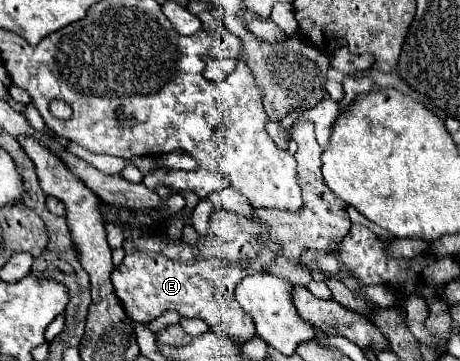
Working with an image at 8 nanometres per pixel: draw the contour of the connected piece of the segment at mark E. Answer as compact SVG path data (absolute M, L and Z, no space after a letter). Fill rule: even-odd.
M214 209L210 215L210 233L206 237L198 237L196 245L184 243L184 239L170 239L162 229L158 227L126 227L126 239L124 239L124 251L126 259L120 267L112 271L112 285L114 293L126 307L126 313L138 321L138 323L150 323L156 317L160 317L166 311L178 311L186 319L202 319L210 325L212 331L218 331L230 339L248 341L256 335L256 327L252 317L238 305L234 297L234 289L238 281L242 281L246 275L264 273L266 267L270 267L280 257L280 243L266 237L266 223L258 223L258 219L252 215L238 215L226 209Z

